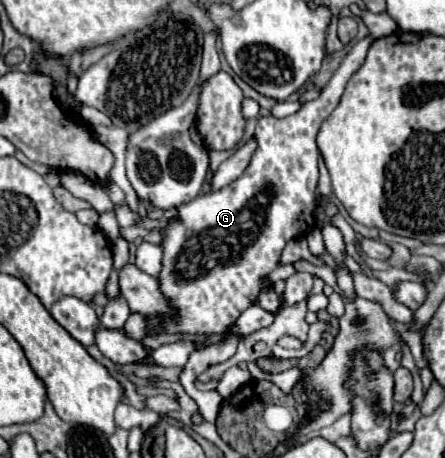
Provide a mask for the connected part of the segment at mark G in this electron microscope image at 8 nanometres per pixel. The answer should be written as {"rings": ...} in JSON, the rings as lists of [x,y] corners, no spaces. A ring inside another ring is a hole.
{"rings":[[[367,36],[363,40],[357,40],[351,52],[343,58],[339,70],[333,74],[333,78],[325,84],[321,96],[313,102],[305,102],[303,108],[287,118],[273,118],[265,116],[259,118],[255,138],[257,138],[257,150],[251,158],[251,164],[247,166],[245,174],[231,182],[229,186],[221,190],[213,190],[211,194],[199,194],[195,200],[187,202],[185,206],[179,206],[179,222],[171,224],[167,228],[167,236],[163,240],[163,270],[159,278],[161,292],[171,298],[171,304],[179,310],[179,318],[165,328],[159,326],[159,320],[147,322],[139,314],[131,314],[125,324],[125,334],[141,340],[149,332],[167,332],[167,334],[221,334],[229,324],[233,324],[239,314],[249,308],[253,302],[257,302],[257,294],[261,290],[261,278],[269,274],[273,268],[277,268],[281,250],[285,244],[293,238],[307,236],[317,226],[315,210],[315,188],[319,182],[319,150],[317,150],[317,132],[323,120],[335,110],[339,104],[339,98],[347,86],[347,80],[355,70],[363,66],[363,60],[367,58],[369,46],[373,38]]]}

